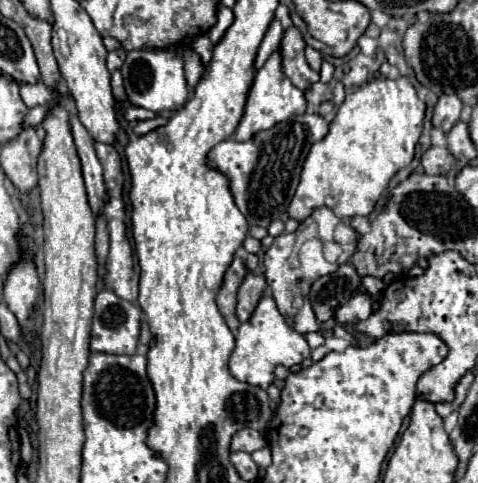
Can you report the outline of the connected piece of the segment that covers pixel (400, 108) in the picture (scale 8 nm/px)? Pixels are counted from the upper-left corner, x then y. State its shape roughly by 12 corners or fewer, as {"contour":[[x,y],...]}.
{"contour":[[408,78],[348,94],[310,148],[290,218],[368,216],[414,158]]}

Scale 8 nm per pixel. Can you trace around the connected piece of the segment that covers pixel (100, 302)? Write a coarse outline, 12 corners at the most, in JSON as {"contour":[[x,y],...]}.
{"contour":[[114,292],[94,300],[92,352],[134,354],[142,310]]}

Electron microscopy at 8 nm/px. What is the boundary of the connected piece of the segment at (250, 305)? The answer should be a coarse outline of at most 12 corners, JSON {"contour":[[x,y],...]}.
{"contour":[[262,274],[244,276],[238,288],[236,316],[246,322],[264,290]]}

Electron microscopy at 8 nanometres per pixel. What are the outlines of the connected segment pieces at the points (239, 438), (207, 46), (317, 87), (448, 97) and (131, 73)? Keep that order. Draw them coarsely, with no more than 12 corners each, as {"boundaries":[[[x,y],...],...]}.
{"boundaries":[[[244,428],[232,436],[230,452],[254,452],[266,438]],[[196,36],[196,52],[204,66],[210,64],[214,44],[208,36]],[[316,82],[306,90],[306,100],[320,106],[332,98],[332,84]],[[456,94],[438,98],[432,124],[448,132],[460,118]],[[132,50],[120,68],[132,104],[180,110],[188,98],[174,50]]]}

